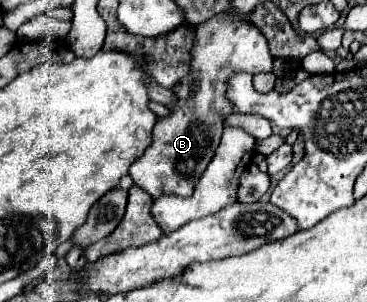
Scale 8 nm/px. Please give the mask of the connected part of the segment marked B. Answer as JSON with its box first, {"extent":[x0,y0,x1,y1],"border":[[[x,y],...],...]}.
{"extent":[130,16,272,198],"border":[[[214,16],[194,26],[190,74],[182,78],[178,88],[174,88],[176,100],[168,104],[170,114],[156,120],[152,144],[146,148],[142,158],[130,166],[134,184],[144,188],[152,198],[160,198],[162,194],[190,196],[194,180],[202,176],[220,144],[224,118],[234,110],[234,104],[226,98],[226,78],[238,72],[260,74],[268,70],[272,70],[268,42],[262,32],[252,28],[248,22],[242,22],[236,16]]]}

